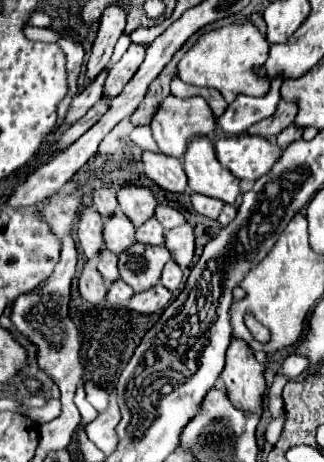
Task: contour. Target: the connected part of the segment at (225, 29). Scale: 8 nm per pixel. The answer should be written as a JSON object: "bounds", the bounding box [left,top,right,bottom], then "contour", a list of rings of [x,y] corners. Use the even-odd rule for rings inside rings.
{"bounds":[178,24,270,102],"contour":[[[230,24],[202,34],[194,46],[178,62],[178,76],[186,84],[216,88],[226,102],[232,102],[238,94],[264,96],[270,84],[254,74],[256,64],[264,64],[270,44],[266,36],[254,24]]]}

